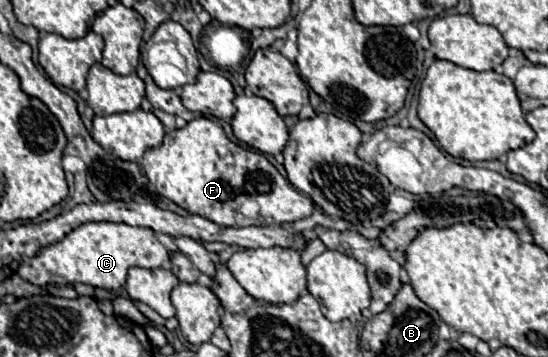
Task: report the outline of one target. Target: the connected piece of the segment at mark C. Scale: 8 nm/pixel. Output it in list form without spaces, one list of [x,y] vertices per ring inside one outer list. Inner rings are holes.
[[[88,222],[80,228],[72,230],[64,240],[46,246],[36,256],[28,258],[20,268],[18,274],[36,286],[48,284],[72,284],[82,282],[94,288],[106,288],[116,292],[120,286],[126,284],[128,268],[164,268],[170,262],[170,252],[160,244],[150,228],[128,226],[128,224],[114,224],[114,222]]]

